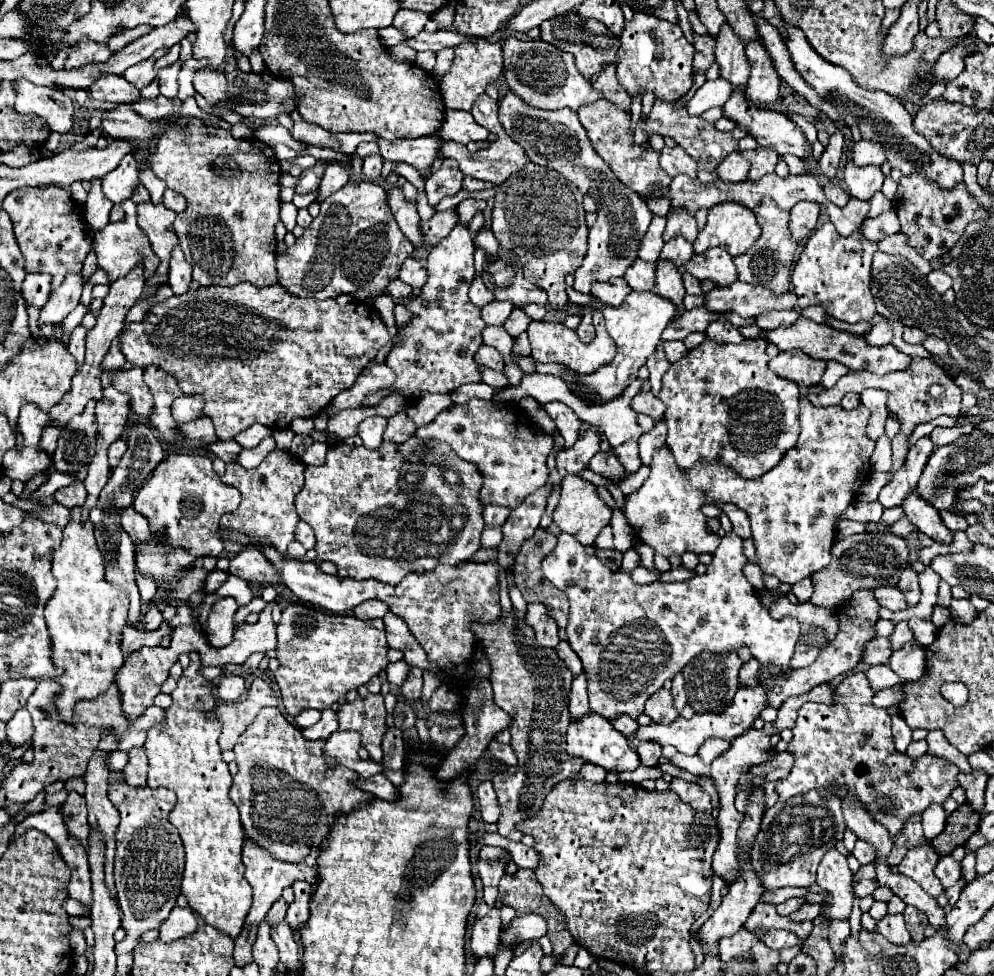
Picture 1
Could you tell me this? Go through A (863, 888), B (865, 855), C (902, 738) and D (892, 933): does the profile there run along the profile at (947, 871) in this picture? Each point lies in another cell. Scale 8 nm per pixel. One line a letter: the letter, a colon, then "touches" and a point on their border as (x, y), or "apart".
A: apart
B: apart
C: apart
D: apart

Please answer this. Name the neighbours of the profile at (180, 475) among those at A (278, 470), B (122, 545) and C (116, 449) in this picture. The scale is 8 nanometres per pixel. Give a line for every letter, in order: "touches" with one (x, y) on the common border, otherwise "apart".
A: touches (239, 502)
B: touches (147, 479)
C: apart

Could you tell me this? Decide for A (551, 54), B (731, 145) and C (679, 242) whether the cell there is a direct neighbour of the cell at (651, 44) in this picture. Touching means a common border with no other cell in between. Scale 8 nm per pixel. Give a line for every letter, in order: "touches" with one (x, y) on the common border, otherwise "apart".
A: apart
B: touches (665, 99)
C: apart

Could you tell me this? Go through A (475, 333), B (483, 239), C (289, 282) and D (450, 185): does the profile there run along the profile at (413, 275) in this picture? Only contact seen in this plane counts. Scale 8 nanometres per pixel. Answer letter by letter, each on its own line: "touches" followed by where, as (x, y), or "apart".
A: touches (427, 274)
B: apart
C: touches (401, 266)
D: apart

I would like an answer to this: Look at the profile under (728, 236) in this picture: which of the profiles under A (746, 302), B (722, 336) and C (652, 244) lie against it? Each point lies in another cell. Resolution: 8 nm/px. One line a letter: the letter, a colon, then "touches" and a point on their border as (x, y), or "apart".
A: apart
B: apart
C: apart

